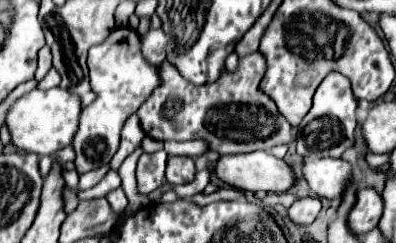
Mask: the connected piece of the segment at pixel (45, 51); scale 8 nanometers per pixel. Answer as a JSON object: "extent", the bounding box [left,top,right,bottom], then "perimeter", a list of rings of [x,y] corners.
{"extent":[36,47,52,81],"perimeter":[[[42,47],[38,51],[38,69],[36,69],[36,81],[42,81],[44,75],[48,73],[48,69],[52,67],[52,57],[50,57],[50,49]]]}

